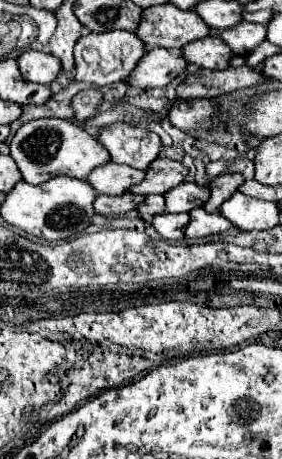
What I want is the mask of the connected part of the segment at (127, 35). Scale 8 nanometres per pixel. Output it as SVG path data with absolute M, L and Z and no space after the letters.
M110 31L110 33L86 33L74 45L74 77L76 81L86 81L92 85L112 85L116 81L126 81L140 57L146 53L142 41L130 31Z

